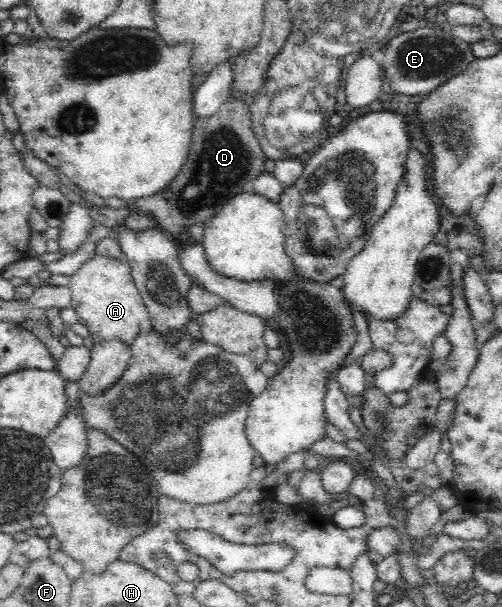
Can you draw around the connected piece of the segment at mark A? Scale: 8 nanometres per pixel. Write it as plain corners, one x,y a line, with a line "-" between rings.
96,254
71,275
69,287
72,291
70,305
91,335
98,335
103,341
116,339
131,348
135,337
150,329
148,311
134,284
127,259
119,261

